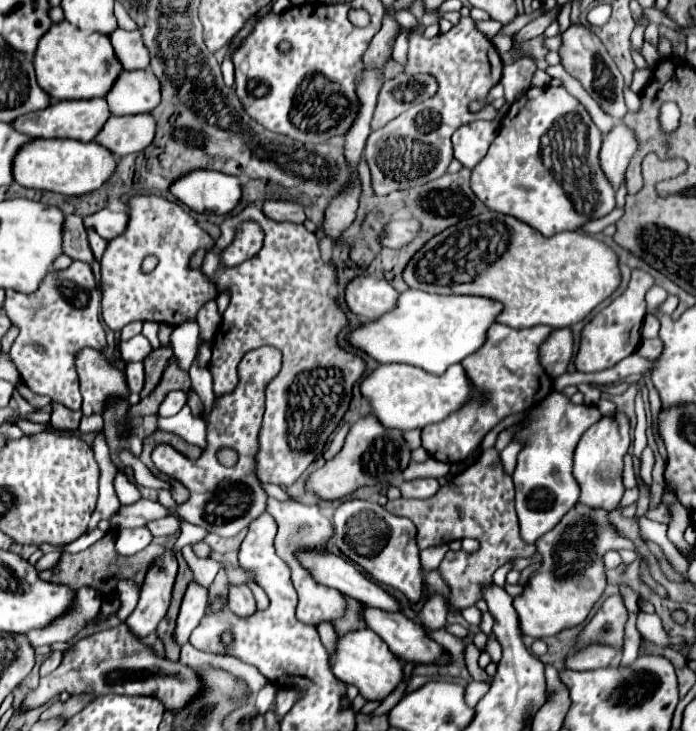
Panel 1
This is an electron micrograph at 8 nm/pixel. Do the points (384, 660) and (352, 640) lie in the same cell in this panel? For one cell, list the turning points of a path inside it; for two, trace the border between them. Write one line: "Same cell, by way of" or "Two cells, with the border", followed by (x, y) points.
Same cell, by way of (369, 649)

